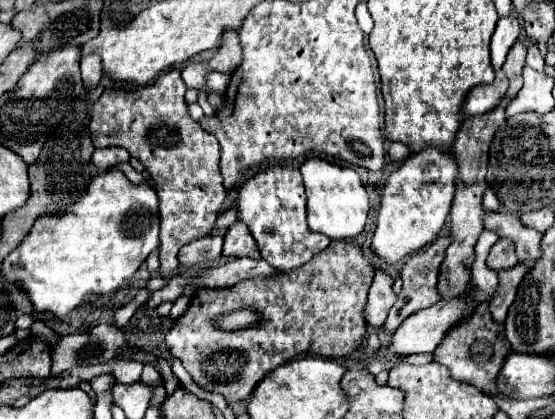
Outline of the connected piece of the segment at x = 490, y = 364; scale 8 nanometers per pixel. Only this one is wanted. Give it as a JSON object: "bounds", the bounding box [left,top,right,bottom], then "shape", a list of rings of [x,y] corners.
{"bounds":[435,304,511,398],"shape":[[[481,304],[479,310],[465,322],[461,322],[459,326],[455,326],[453,332],[449,332],[445,336],[445,340],[441,342],[441,346],[435,350],[435,362],[445,364],[453,378],[465,384],[473,384],[477,386],[483,394],[489,396],[499,396],[505,398],[499,390],[497,390],[497,376],[503,368],[505,358],[511,354],[511,344],[505,338],[505,326],[497,324],[489,312],[489,304]]]}

